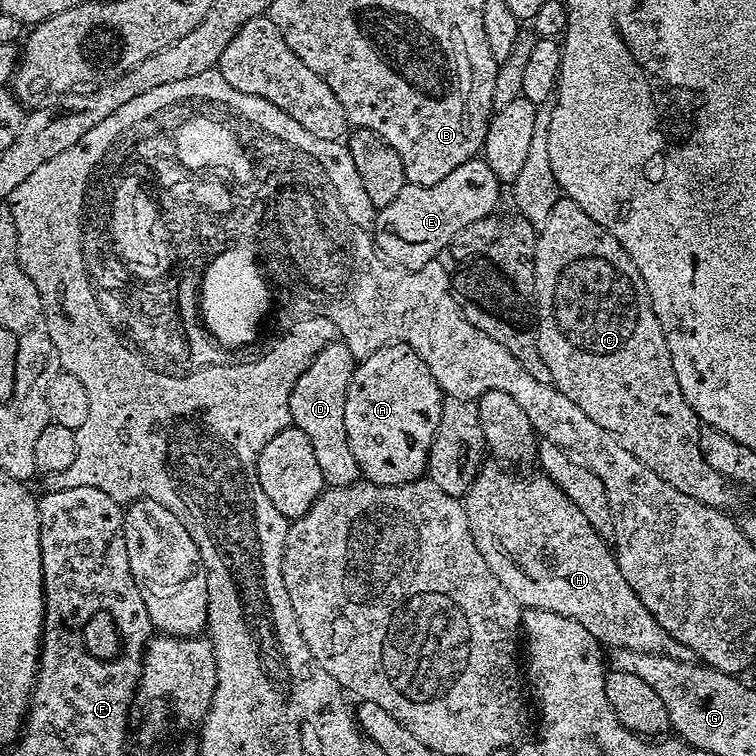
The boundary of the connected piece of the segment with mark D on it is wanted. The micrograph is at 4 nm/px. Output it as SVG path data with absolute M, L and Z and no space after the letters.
M331 350L321 357L296 395L296 428L314 442L318 462L322 466L322 478L326 478L333 493L352 491L365 483L362 470L358 470L358 458L354 458L346 426L350 394L357 375L358 365L352 361L348 351Z

